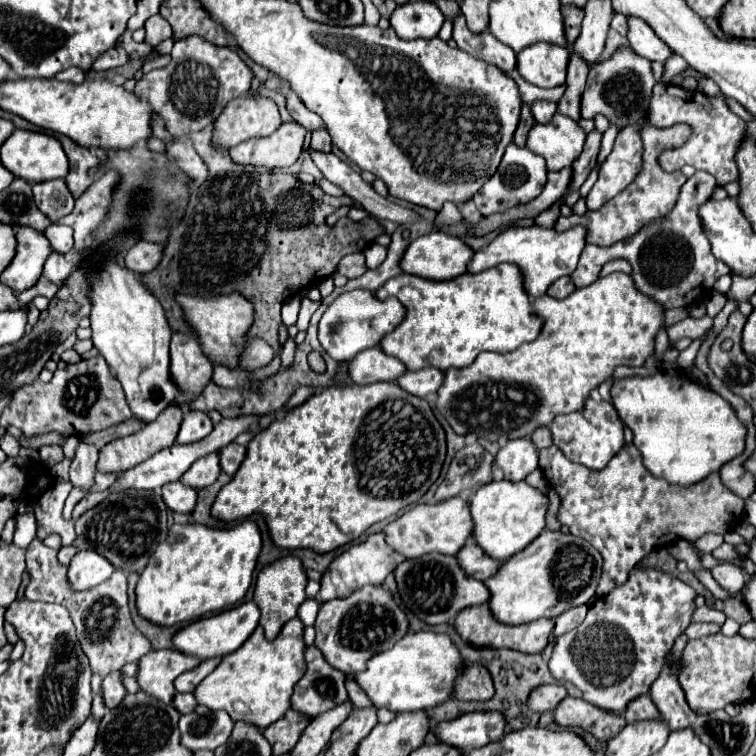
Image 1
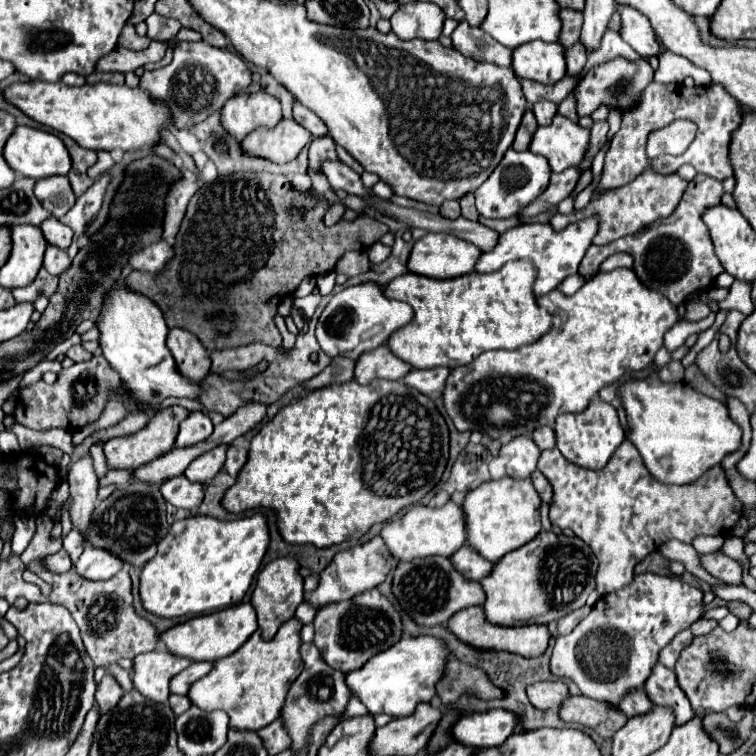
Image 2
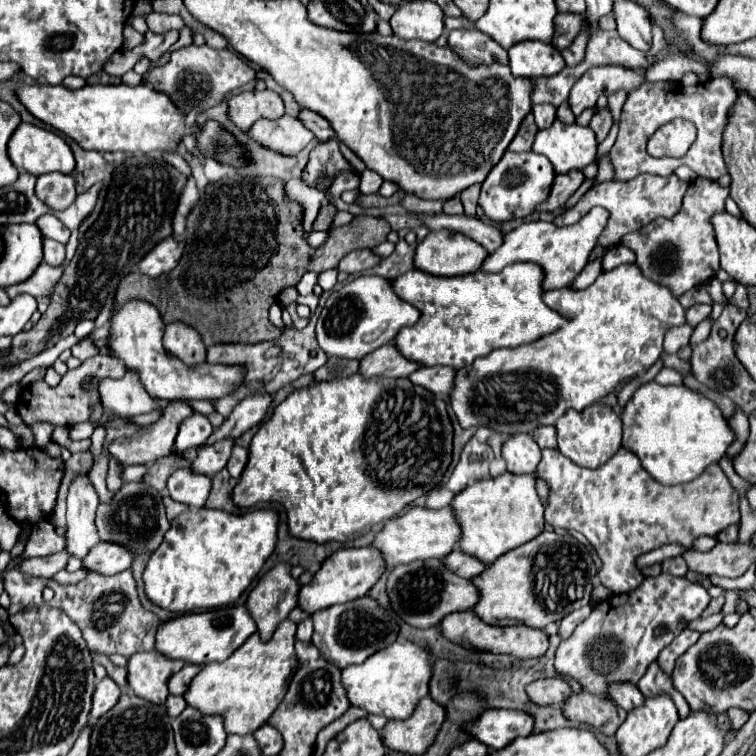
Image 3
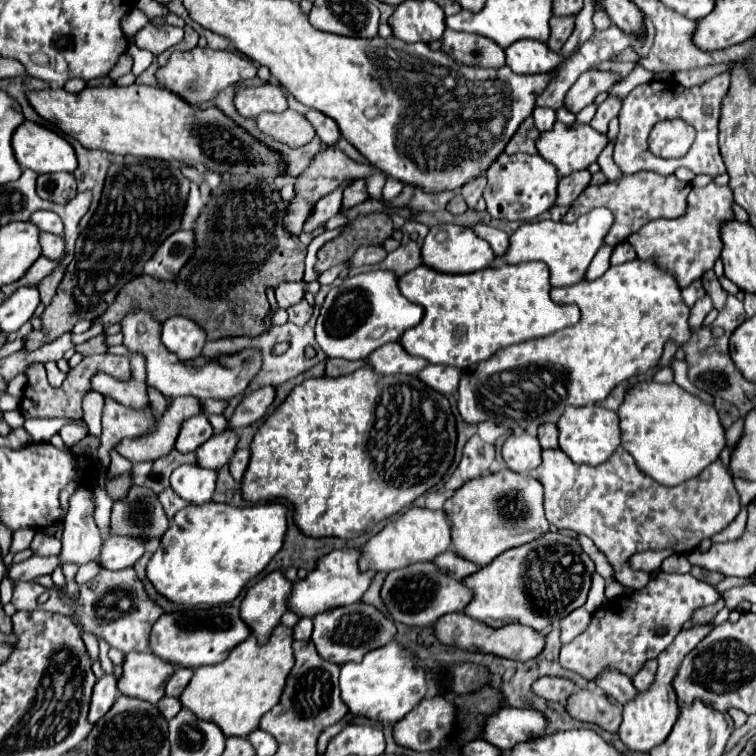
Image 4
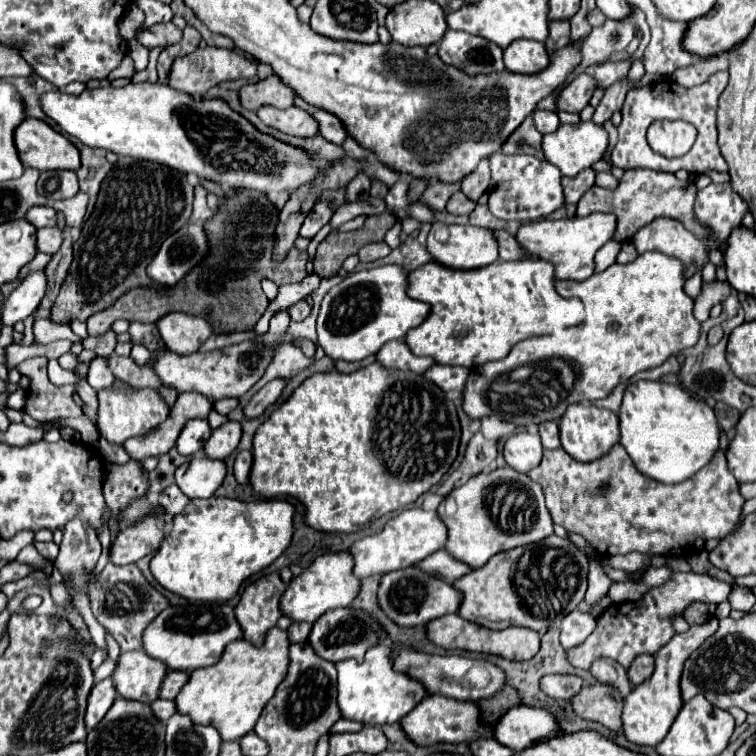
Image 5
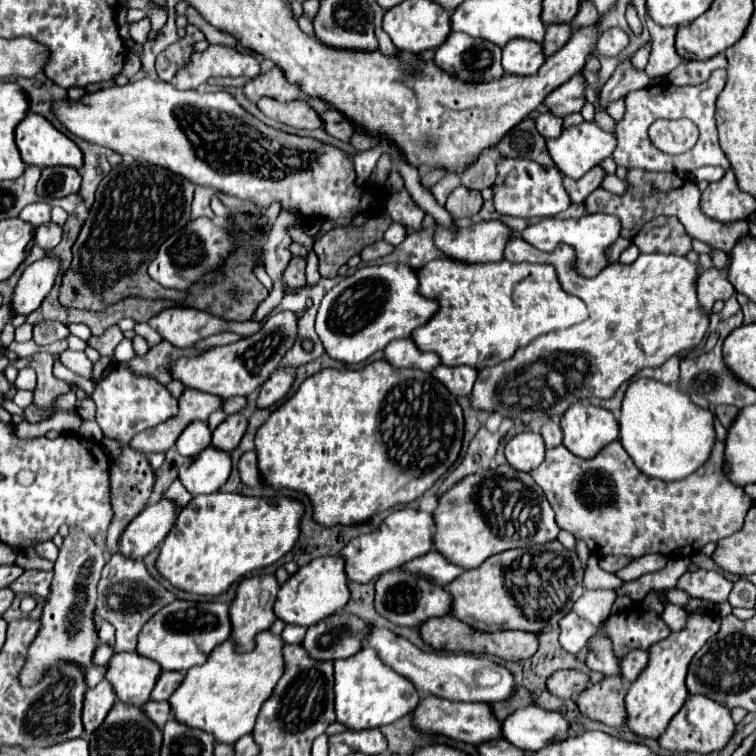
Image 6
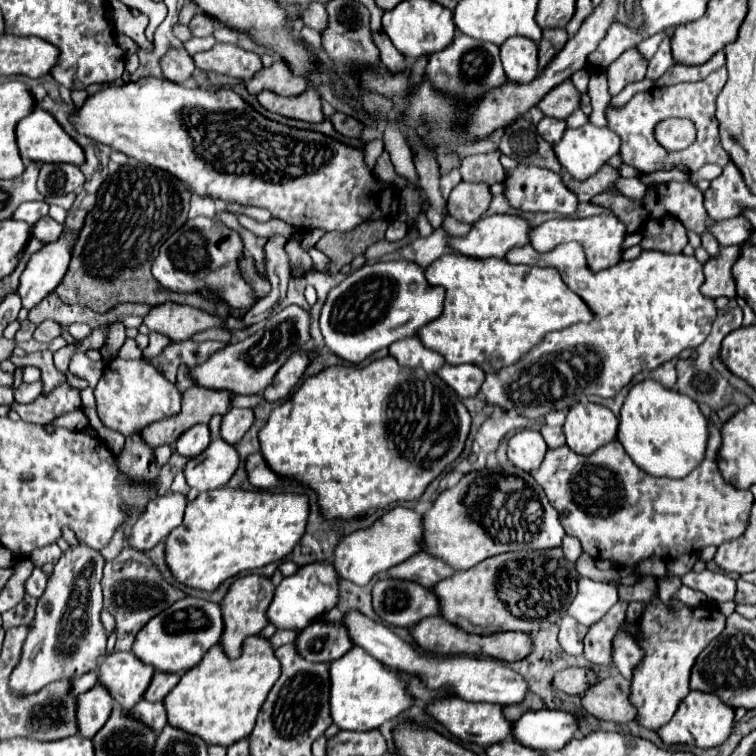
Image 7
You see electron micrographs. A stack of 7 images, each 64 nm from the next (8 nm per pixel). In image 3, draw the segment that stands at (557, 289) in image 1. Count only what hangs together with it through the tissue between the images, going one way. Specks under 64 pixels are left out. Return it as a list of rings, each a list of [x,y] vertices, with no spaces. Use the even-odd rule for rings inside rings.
[[[600,260],[598,262],[592,262],[592,264],[588,264],[574,280],[572,280],[572,284],[568,286],[568,288],[586,288],[586,286],[590,286],[594,280],[596,280],[596,276],[602,272],[602,266],[600,266]]]

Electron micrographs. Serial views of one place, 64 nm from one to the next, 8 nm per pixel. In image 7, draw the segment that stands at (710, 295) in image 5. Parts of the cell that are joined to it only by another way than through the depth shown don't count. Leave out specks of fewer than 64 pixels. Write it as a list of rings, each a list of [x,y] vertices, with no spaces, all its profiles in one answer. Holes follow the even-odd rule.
[[[728,246],[728,248],[720,248],[720,256],[718,258],[710,258],[704,264],[704,284],[700,286],[702,296],[706,298],[734,298],[736,296],[736,282],[732,280],[732,264],[734,260],[740,256],[740,246]]]

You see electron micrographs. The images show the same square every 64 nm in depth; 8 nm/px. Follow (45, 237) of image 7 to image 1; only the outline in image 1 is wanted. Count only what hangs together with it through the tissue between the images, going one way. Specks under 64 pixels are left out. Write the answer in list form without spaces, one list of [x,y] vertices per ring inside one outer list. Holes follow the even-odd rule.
[[[52,252],[52,256],[50,256],[50,258],[46,260],[46,264],[44,264],[44,276],[46,276],[52,284],[56,284],[58,288],[68,280],[68,276],[72,274],[72,270],[74,270],[74,266],[68,264],[66,258],[60,256],[58,252]]]

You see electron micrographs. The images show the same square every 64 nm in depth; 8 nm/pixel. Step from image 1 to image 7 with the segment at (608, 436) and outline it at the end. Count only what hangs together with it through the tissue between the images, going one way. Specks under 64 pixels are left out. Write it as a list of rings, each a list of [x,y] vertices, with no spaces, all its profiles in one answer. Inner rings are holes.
[[[574,404],[564,422],[566,444],[582,456],[590,456],[604,444],[612,442],[618,432],[618,418],[600,404]]]

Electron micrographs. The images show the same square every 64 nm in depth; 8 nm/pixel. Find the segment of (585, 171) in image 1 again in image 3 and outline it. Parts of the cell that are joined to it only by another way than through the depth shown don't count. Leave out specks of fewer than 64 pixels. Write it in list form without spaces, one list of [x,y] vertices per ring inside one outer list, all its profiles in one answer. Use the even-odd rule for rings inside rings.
[[[610,110],[598,112],[598,114],[592,118],[590,128],[594,130],[596,140],[598,140],[598,144],[600,144],[600,142],[608,136],[608,132],[610,132],[610,128],[612,128],[612,116],[610,116]]]

